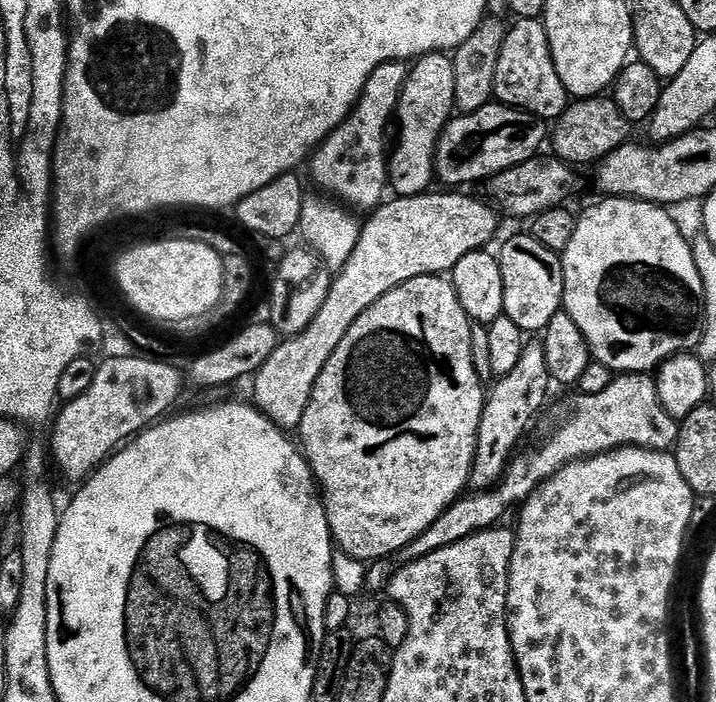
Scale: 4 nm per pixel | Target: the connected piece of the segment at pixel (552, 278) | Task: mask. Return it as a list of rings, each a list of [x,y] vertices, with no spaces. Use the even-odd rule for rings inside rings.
[[[521,234],[512,236],[498,251],[502,272],[502,286],[505,287],[503,315],[511,318],[526,334],[543,333],[544,328],[562,311],[564,303],[564,265],[557,253],[546,250],[542,242],[534,237]]]

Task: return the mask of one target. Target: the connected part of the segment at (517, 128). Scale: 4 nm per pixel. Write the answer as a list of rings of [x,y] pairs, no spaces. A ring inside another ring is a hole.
[[[493,102],[477,112],[453,115],[436,144],[436,174],[444,186],[464,186],[475,180],[491,181],[499,172],[510,170],[531,156],[537,155],[546,144],[546,124],[521,108],[509,108]]]

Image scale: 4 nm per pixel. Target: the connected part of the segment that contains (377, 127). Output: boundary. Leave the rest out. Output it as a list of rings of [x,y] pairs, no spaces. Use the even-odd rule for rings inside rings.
[[[392,60],[389,64],[378,66],[366,78],[366,86],[356,99],[352,113],[321,142],[311,153],[312,180],[324,192],[333,196],[345,209],[357,208],[363,214],[371,213],[380,207],[388,187],[389,149],[384,149],[388,140],[388,127],[393,127],[396,108],[408,77],[407,63]]]

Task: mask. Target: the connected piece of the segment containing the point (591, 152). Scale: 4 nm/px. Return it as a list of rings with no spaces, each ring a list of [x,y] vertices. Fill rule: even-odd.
[[[607,95],[590,96],[587,100],[576,100],[569,103],[568,109],[555,121],[553,130],[550,132],[550,148],[559,160],[565,160],[568,164],[599,165],[601,160],[606,159],[614,150],[629,143],[628,128],[630,122],[618,110],[615,99]]]

